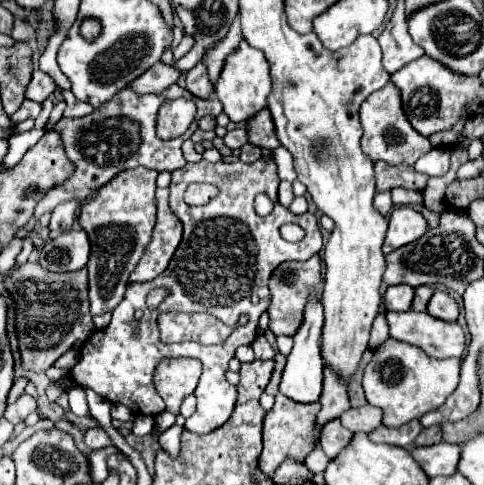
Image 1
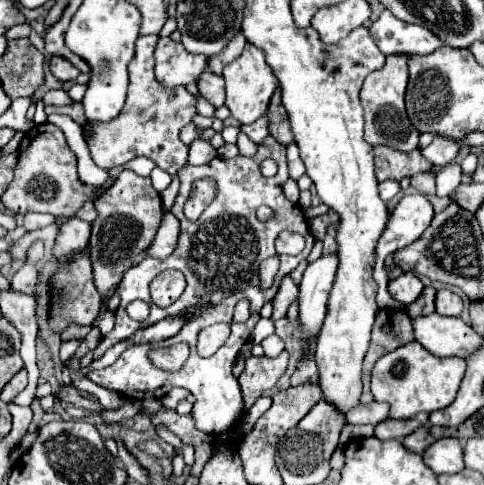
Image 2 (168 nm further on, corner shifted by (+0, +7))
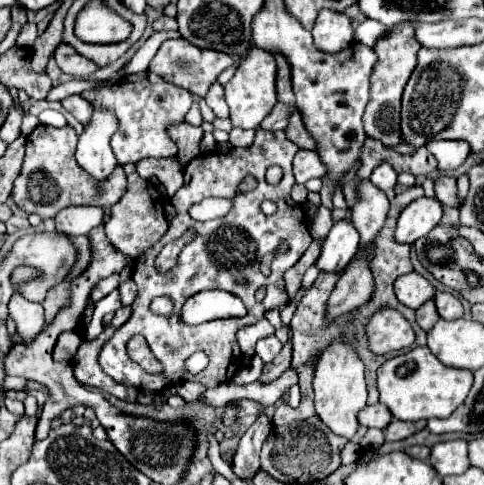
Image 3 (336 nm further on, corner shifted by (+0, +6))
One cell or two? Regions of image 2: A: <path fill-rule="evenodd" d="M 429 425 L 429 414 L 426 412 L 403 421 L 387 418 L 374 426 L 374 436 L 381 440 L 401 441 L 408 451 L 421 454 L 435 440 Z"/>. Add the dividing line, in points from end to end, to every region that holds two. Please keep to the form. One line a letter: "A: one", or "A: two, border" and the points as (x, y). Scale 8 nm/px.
A: two, border (428, 426), (422, 425), (416, 428), (403, 441)

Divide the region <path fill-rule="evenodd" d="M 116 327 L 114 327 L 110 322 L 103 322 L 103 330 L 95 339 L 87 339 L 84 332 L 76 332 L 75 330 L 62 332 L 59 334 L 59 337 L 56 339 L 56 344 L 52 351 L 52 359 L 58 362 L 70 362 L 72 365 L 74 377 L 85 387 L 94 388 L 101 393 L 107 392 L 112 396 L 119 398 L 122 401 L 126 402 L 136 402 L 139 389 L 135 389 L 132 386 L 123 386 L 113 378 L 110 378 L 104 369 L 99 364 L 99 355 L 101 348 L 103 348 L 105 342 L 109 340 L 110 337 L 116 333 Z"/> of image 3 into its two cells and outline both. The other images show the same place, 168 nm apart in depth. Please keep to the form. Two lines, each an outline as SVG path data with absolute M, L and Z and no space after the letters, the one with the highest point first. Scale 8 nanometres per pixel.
M103 322L103 330L95 339L87 339L85 333L78 352L71 360L74 377L85 387L94 388L101 393L107 392L126 402L136 402L139 389L123 386L110 378L99 364L99 355L105 342L116 333L116 327L110 322Z
M75 330L59 334L52 351L52 359L58 362L71 362L72 358L76 356L76 353L78 352L77 349L82 344L83 338L82 332L78 334Z

